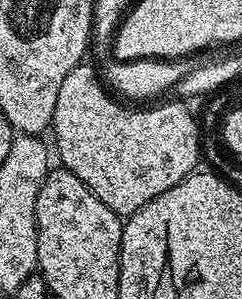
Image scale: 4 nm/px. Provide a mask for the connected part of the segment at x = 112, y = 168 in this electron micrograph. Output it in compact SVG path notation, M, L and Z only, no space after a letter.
M82 61L74 69L70 69L70 73L66 73L66 81L62 81L62 89L58 89L58 105L54 105L50 128L51 134L56 134L55 154L57 151L62 166L74 173L74 177L78 177L82 185L89 187L94 197L98 197L98 201L105 203L115 215L133 215L138 209L142 209L142 205L154 201L154 197L166 193L166 189L178 185L178 181L197 170L199 163L196 162L200 159L200 131L196 128L195 117L183 107L185 104L175 102L164 103L161 107L148 105L144 107L145 111L131 111L131 106L117 101L109 94L101 76L96 76L95 69L88 61Z

